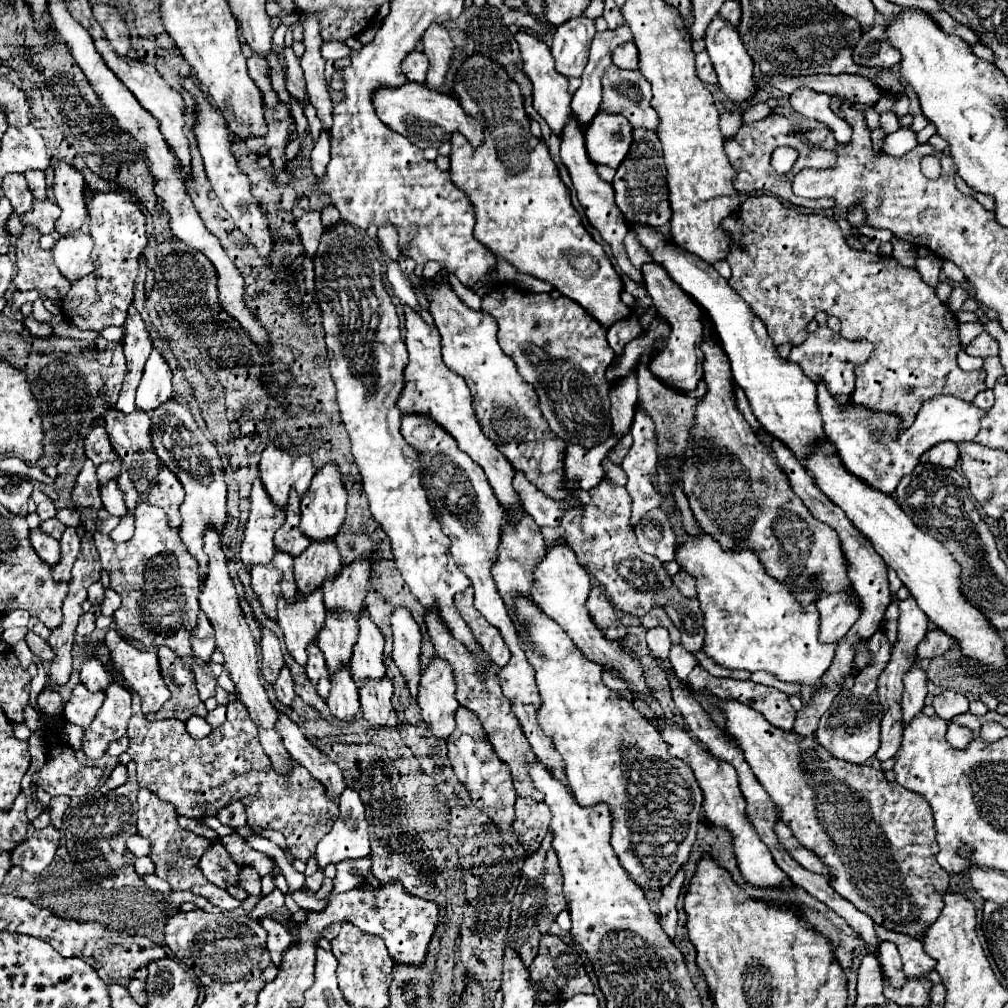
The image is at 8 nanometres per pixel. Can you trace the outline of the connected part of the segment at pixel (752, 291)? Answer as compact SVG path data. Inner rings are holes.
M750 195L738 211L722 219L720 225L730 235L730 251L726 261L732 269L730 287L752 307L752 311L768 327L768 335L776 345L802 343L806 327L818 311L826 311L842 321L842 337L850 341L866 339L874 343L870 359L856 365L856 387L852 401L872 411L898 413L906 427L914 421L920 405L938 395L952 395L962 401L972 401L986 389L986 371L962 371L956 363L960 349L958 321L954 313L934 295L934 287L926 285L916 269L902 267L894 257L874 255L868 251L850 249L838 223L818 213L798 213L774 195Z

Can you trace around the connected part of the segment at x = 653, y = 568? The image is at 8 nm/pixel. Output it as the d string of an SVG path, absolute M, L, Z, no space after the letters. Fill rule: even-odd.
M602 481L598 487L590 491L592 501L582 509L568 509L558 527L542 529L544 541L550 543L558 531L562 531L566 543L570 543L578 555L578 561L594 579L608 591L610 601L636 617L646 615L652 607L664 607L672 623L682 629L682 647L690 653L696 653L704 647L704 615L700 611L700 603L696 599L684 597L672 583L672 577L666 573L662 563L652 555L640 551L636 543L636 535L628 525L630 505L628 491L610 481Z

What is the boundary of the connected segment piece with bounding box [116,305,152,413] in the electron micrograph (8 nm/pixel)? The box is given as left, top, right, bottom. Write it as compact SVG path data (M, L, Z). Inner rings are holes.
M134 305L128 307L128 319L126 319L124 327L126 327L126 337L124 337L122 345L124 345L124 355L128 361L128 373L126 373L116 407L120 411L130 413L136 409L134 391L140 383L144 363L152 351L152 337L150 337L148 329L146 329L146 325L144 325L144 321Z

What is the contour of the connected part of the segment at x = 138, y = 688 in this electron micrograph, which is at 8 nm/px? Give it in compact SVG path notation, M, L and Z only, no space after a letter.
M108 629L104 645L110 651L110 659L112 659L112 671L110 677L114 681L122 681L126 683L134 693L140 695L142 699L142 711L144 713L154 713L158 711L168 699L170 699L170 691L164 685L162 677L160 677L160 669L158 669L158 657L156 651L138 651L134 649L130 643L126 643L114 629Z

